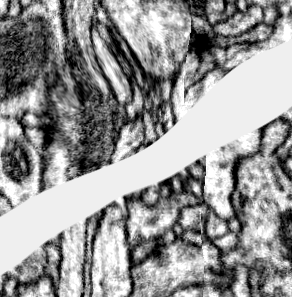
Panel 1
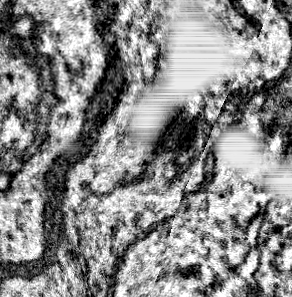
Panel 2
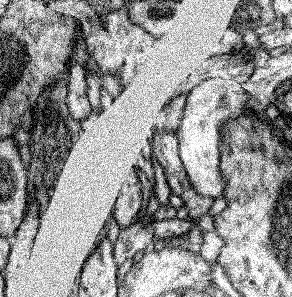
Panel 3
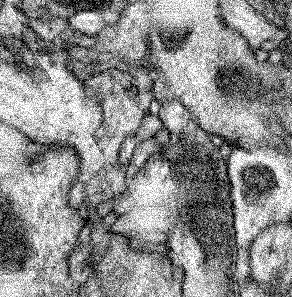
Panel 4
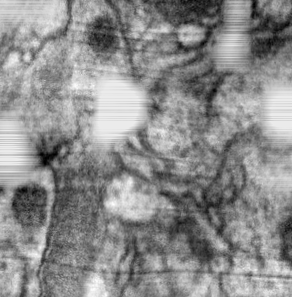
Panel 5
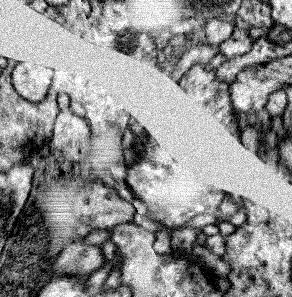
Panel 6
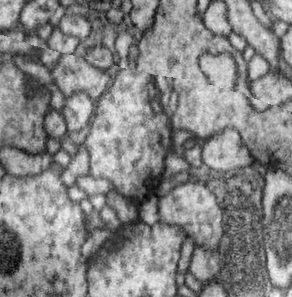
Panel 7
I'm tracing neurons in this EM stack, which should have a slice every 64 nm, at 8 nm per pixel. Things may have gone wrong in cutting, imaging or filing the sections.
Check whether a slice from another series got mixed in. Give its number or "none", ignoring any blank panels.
2

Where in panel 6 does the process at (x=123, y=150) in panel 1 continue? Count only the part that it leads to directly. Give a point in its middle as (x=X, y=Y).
(x=98, y=208)

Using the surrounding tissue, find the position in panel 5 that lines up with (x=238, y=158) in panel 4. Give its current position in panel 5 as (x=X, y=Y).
(x=46, y=174)

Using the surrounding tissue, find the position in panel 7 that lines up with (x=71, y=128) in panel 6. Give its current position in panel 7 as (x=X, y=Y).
(x=220, y=139)

